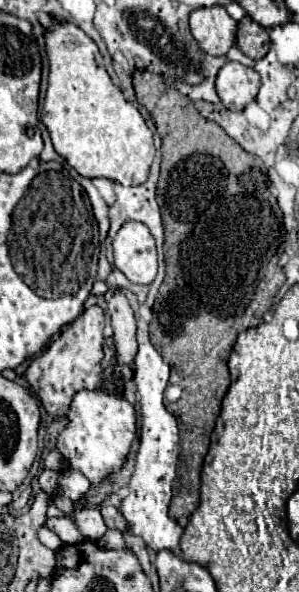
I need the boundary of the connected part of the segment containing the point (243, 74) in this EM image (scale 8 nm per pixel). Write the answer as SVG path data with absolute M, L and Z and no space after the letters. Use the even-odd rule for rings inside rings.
M231 61L219 69L215 85L219 99L227 109L243 111L251 101L255 101L261 77L255 69Z

